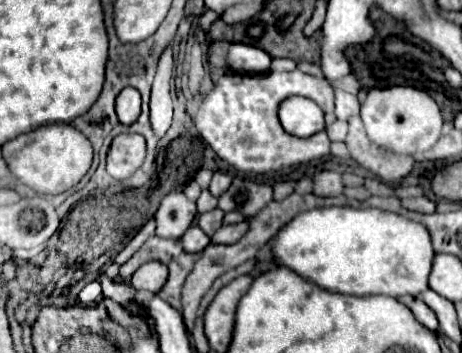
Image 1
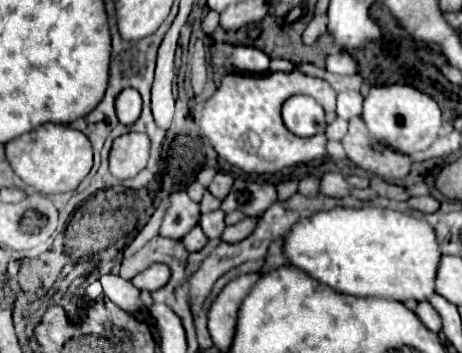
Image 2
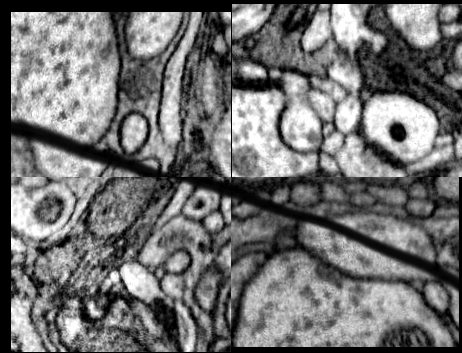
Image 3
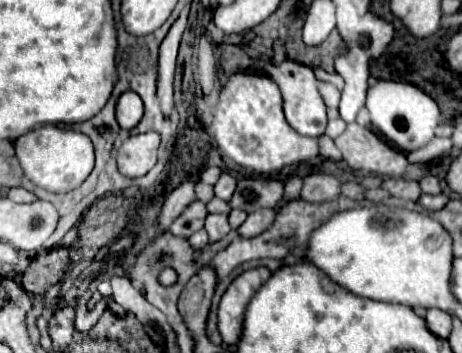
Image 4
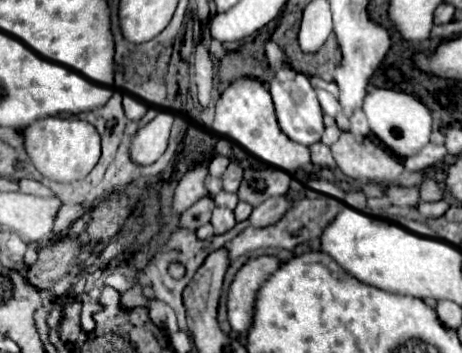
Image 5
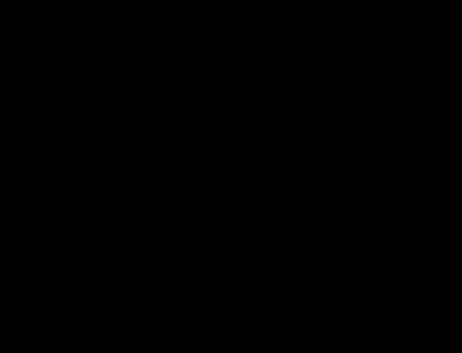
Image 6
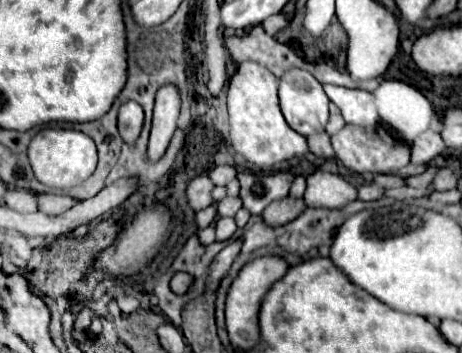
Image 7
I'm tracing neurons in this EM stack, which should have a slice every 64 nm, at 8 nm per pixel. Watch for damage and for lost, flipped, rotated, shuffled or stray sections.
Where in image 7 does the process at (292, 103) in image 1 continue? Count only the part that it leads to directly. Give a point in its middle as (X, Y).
(304, 102)

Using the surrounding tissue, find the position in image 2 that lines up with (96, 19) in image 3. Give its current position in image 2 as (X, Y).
(89, 0)

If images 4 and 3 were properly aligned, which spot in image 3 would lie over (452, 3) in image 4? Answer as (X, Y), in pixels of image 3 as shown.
(450, 13)

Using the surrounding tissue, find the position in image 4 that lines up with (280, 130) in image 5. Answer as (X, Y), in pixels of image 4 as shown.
(285, 121)

